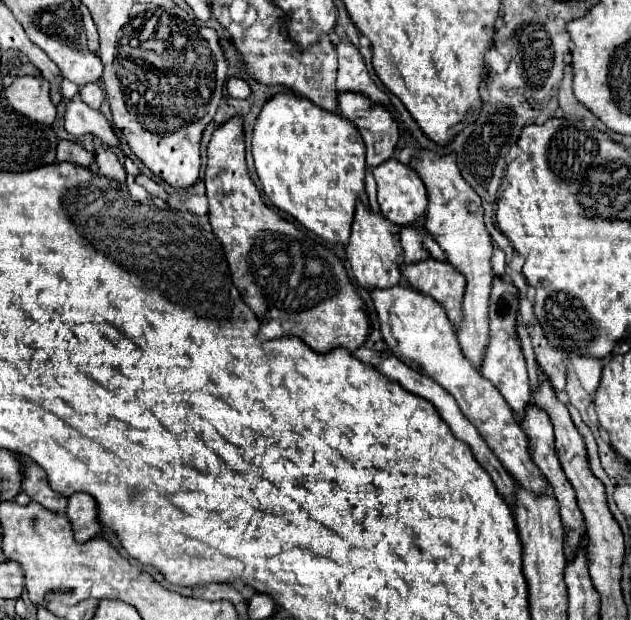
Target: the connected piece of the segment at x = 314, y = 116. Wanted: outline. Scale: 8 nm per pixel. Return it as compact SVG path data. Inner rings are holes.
M278 93L262 107L256 119L252 155L262 189L274 207L292 215L300 225L304 225L308 231L316 233L324 241L346 245L352 231L356 203L362 201L364 205L368 205L368 195L364 187L366 145L358 127L352 121L346 121L342 115L318 107L306 97Z

